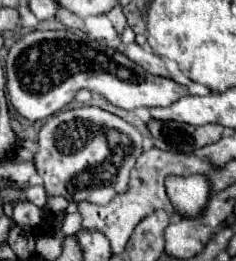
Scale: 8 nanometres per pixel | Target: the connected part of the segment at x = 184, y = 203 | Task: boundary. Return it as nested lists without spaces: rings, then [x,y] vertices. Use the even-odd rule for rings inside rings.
[[[170,175],[166,177],[164,185],[176,209],[176,215],[180,215],[182,219],[202,217],[212,193],[210,181],[204,175],[188,175],[188,177]]]

